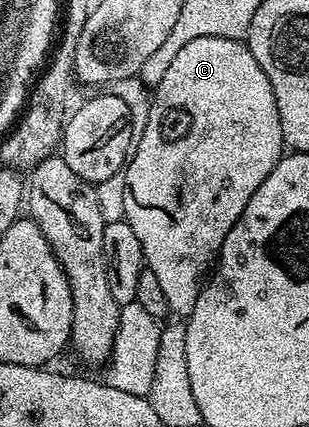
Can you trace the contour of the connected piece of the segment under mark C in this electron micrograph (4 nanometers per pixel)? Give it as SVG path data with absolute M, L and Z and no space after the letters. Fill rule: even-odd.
M204 37L188 42L182 46L181 51L172 60L168 72L165 72L158 86L153 87L152 94L154 94L154 99L150 102L150 111L146 114L146 123L142 126L138 147L135 148L134 155L131 156L130 163L126 166L126 179L121 183L124 188L124 212L126 213L124 221L130 225L132 232L136 232L136 237L140 239L140 248L144 252L146 261L145 269L150 270L160 280L164 297L168 300L170 314L178 316L181 315L178 314L181 310L183 313L196 308L198 293L203 288L208 271L215 265L228 232L232 232L232 224L240 220L252 193L256 192L256 188L264 182L268 174L272 172L272 168L279 162L284 153L285 142L271 82L264 74L264 70L260 68L260 64L256 62L256 58L252 56L249 46L243 41L222 37Z

